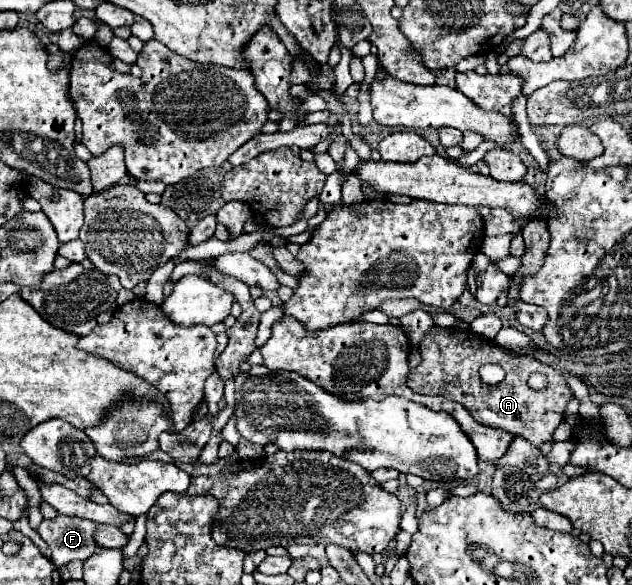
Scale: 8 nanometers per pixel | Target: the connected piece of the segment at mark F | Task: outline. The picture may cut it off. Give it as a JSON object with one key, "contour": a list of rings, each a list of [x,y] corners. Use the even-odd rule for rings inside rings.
{"contour":[[[57,514],[53,520],[43,518],[39,524],[39,536],[49,544],[55,566],[63,566],[71,560],[87,560],[99,552],[101,546],[93,538],[95,530],[95,522],[65,514]]]}

